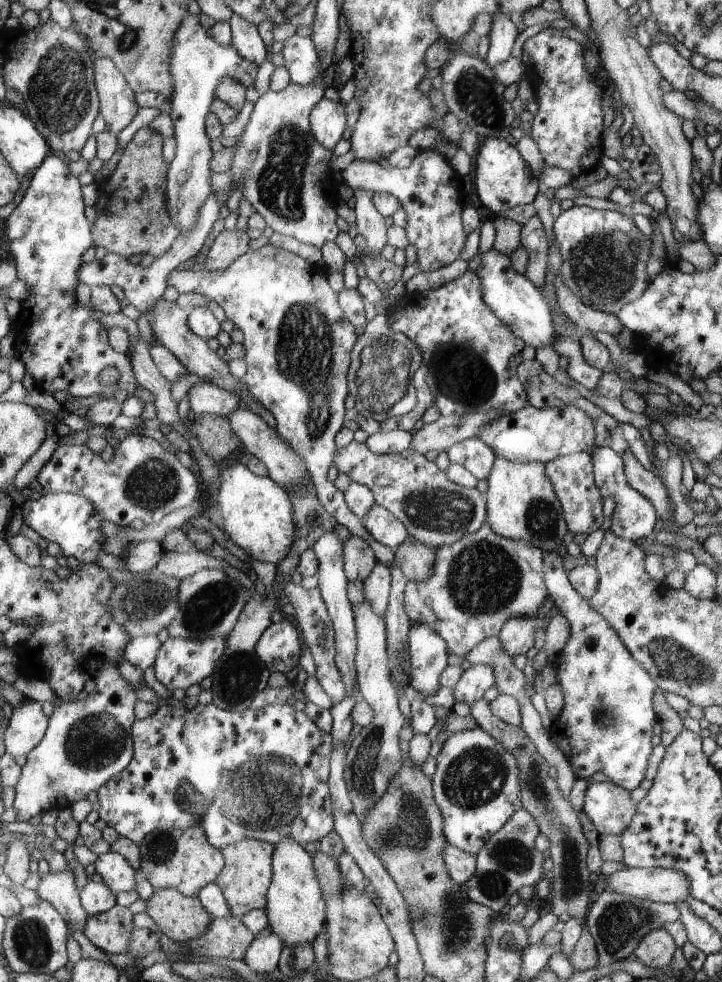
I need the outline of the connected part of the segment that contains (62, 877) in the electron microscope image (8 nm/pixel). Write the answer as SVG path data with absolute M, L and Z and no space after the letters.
M68 865L62 873L42 874L36 893L62 916L72 933L83 933L89 917L81 906L73 870Z

